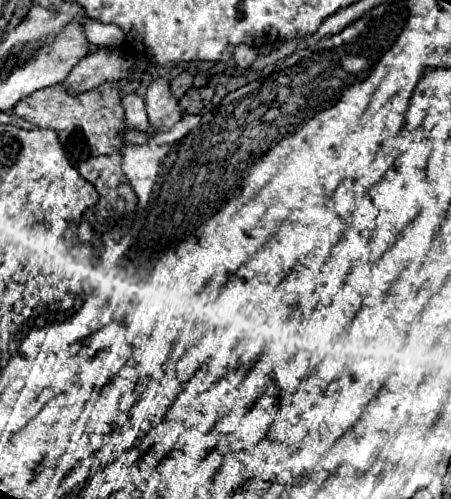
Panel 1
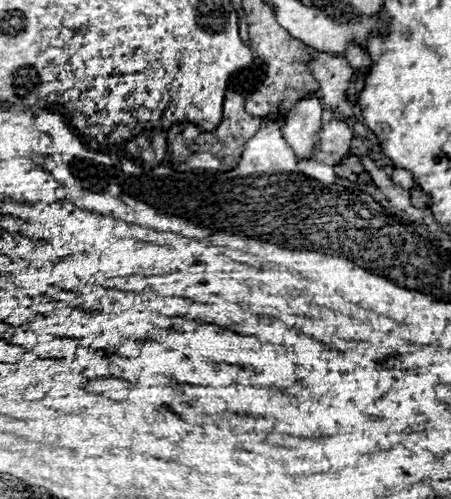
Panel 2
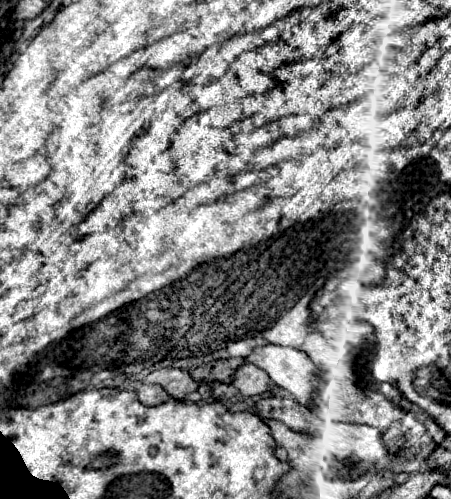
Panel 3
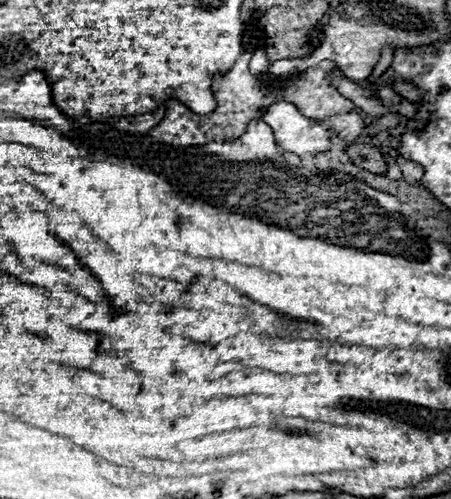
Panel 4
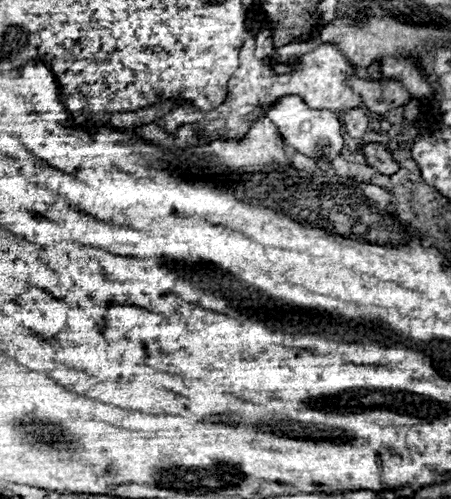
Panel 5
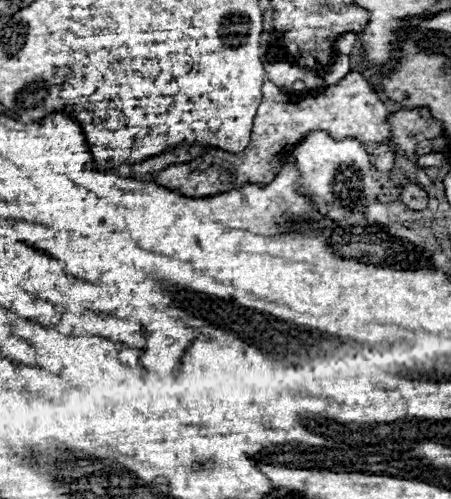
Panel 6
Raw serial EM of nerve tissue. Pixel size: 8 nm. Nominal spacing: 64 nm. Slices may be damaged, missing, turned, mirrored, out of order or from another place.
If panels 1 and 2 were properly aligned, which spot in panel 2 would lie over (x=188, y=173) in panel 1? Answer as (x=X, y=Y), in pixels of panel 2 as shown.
(x=281, y=196)

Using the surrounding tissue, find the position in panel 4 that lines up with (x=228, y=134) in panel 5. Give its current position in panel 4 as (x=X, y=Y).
(x=223, y=140)

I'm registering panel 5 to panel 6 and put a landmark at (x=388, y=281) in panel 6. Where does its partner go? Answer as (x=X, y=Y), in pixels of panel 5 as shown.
(x=356, y=248)

